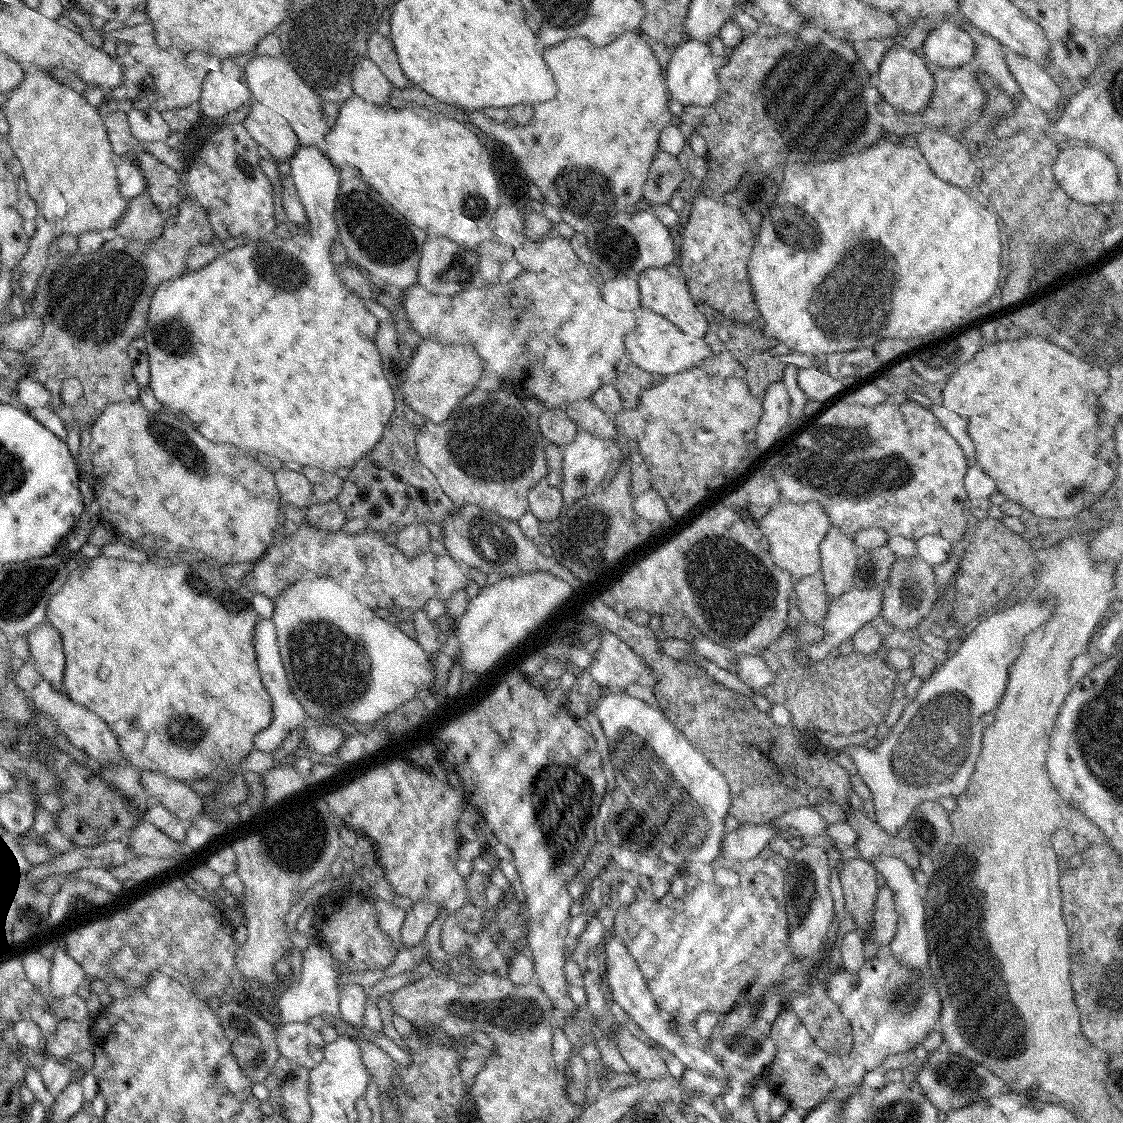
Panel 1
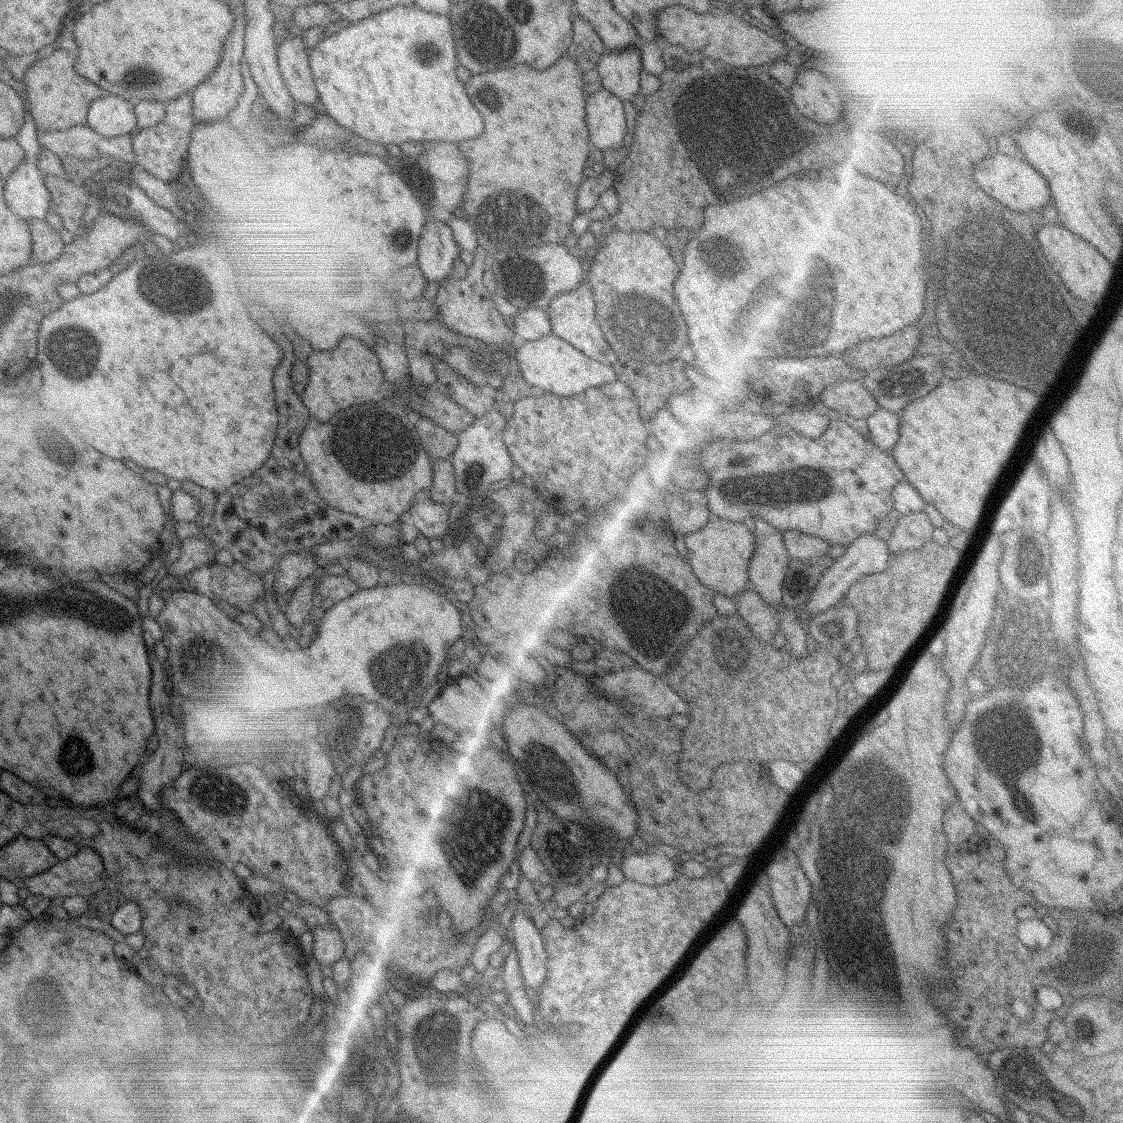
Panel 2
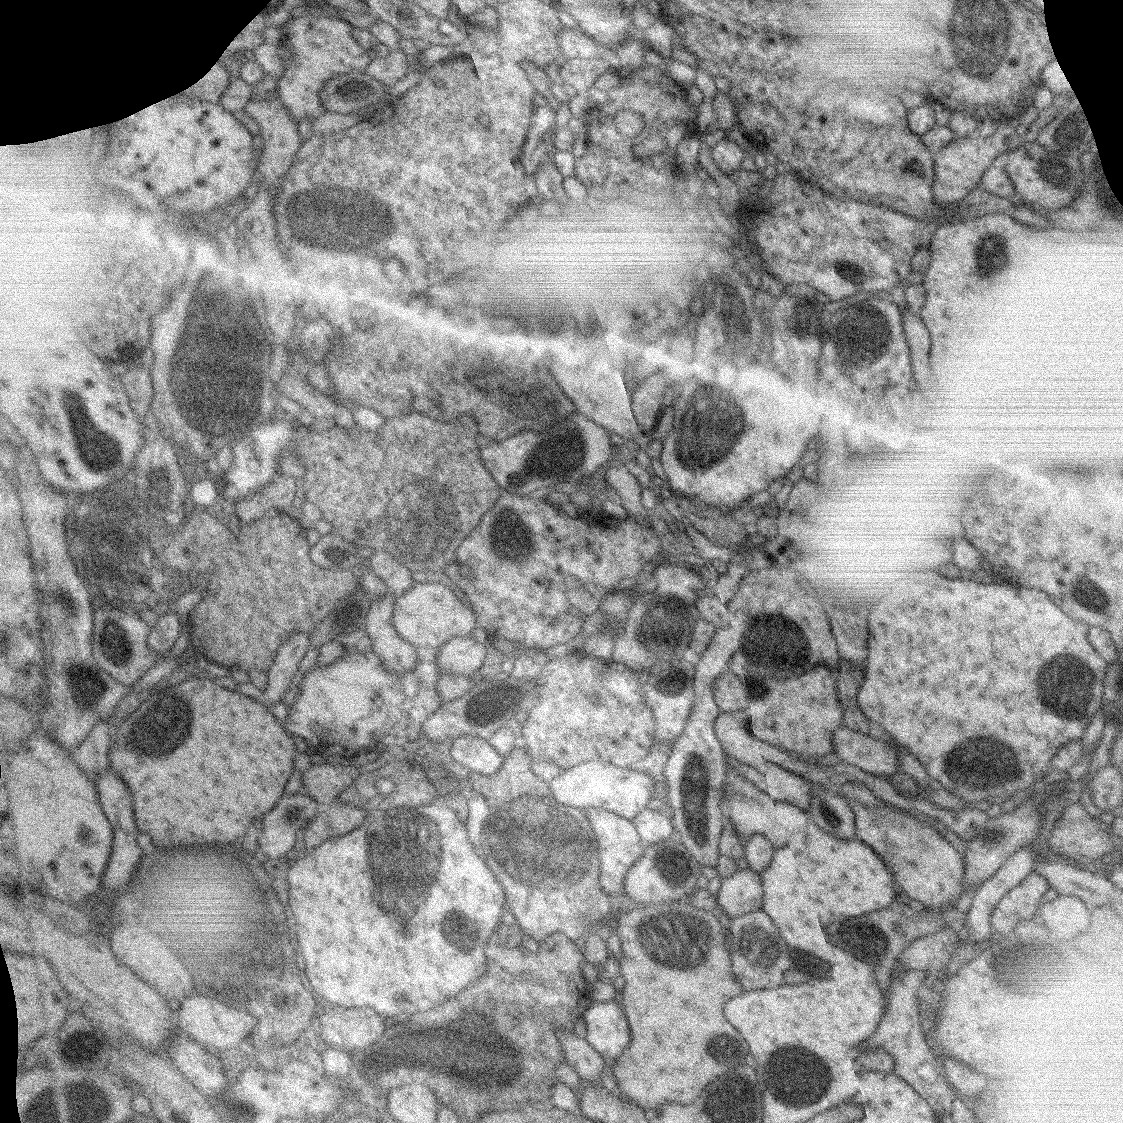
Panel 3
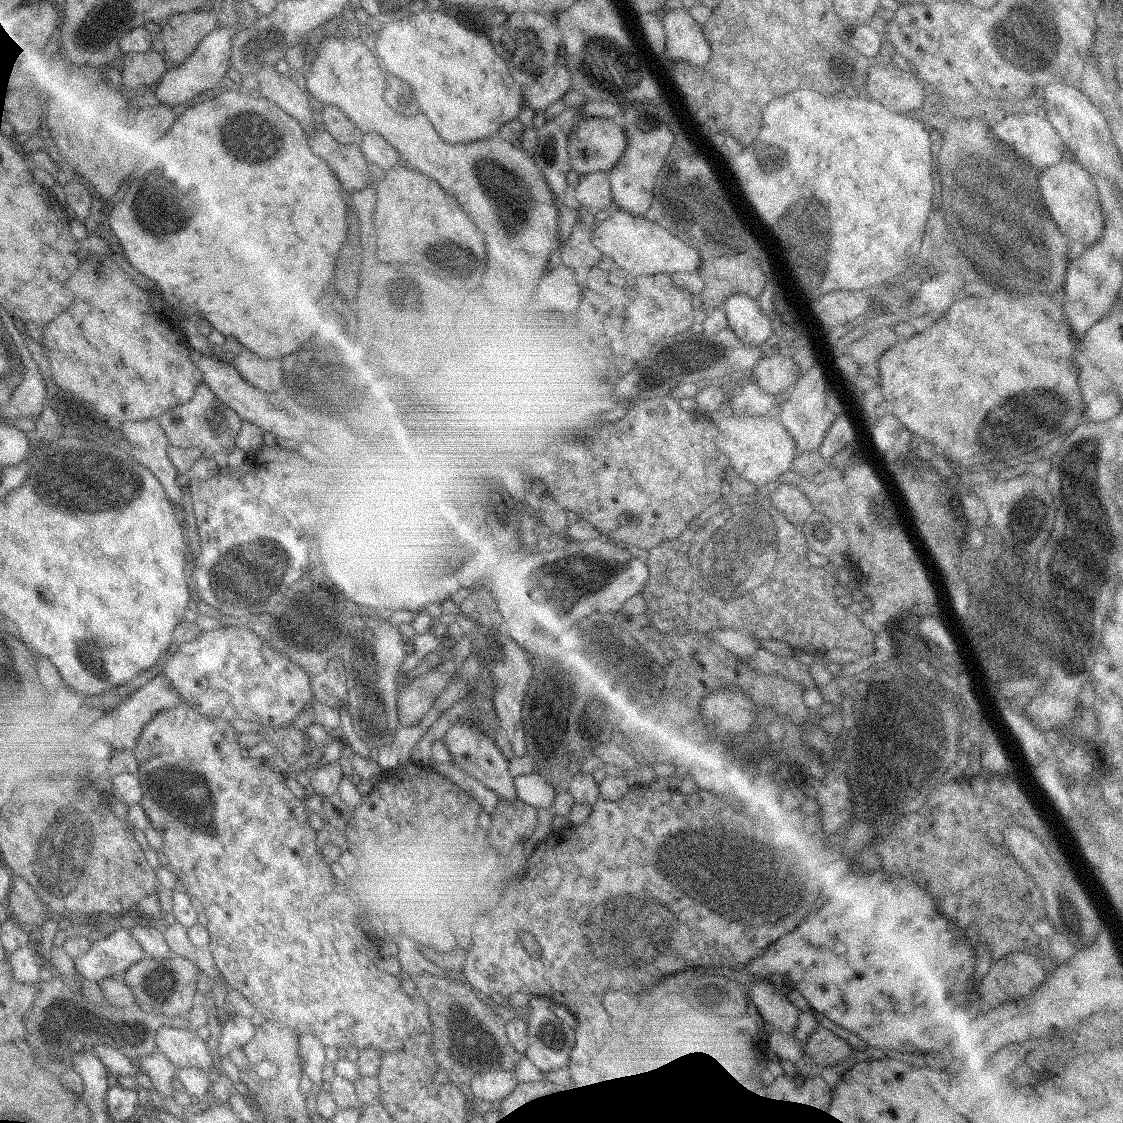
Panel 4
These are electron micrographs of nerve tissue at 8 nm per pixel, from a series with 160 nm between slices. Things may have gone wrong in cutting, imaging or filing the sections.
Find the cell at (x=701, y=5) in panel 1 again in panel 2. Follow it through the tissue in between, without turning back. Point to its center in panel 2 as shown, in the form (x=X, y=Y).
(x=620, y=73)

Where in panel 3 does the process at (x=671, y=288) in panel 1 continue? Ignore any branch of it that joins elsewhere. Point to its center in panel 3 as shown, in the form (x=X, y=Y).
(x=618, y=846)

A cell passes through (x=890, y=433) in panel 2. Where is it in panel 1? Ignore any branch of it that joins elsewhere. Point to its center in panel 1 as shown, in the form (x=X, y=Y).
(x=956, y=427)

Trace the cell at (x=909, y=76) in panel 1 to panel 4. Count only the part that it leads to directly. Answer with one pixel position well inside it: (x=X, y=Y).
(x=854, y=0)

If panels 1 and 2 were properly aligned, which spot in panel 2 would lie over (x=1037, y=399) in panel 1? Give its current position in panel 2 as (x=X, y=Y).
(x=998, y=435)

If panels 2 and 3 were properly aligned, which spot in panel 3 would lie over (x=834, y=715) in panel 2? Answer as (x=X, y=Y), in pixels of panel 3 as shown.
(x=315, y=476)

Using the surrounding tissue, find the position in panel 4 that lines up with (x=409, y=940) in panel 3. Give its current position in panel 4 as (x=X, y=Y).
(x=817, y=164)

